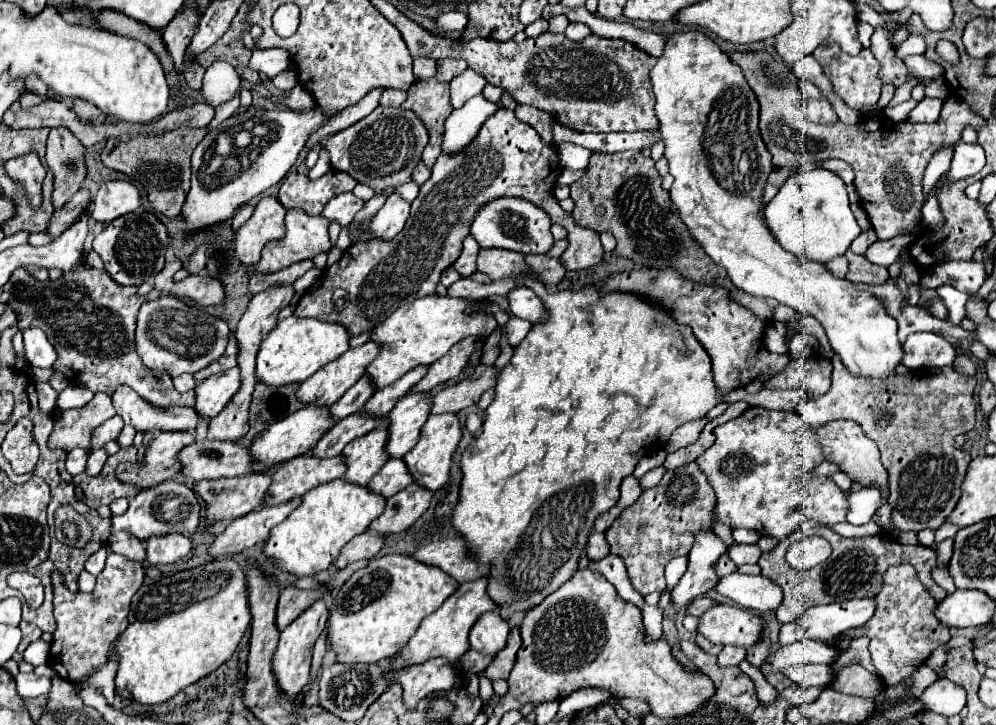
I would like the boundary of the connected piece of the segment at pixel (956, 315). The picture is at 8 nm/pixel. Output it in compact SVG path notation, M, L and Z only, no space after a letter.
M941 286L941 288L937 288L937 294L941 296L941 300L945 302L945 306L949 310L947 322L953 326L959 326L961 320L965 318L965 304L967 304L969 296L955 290L953 286Z

